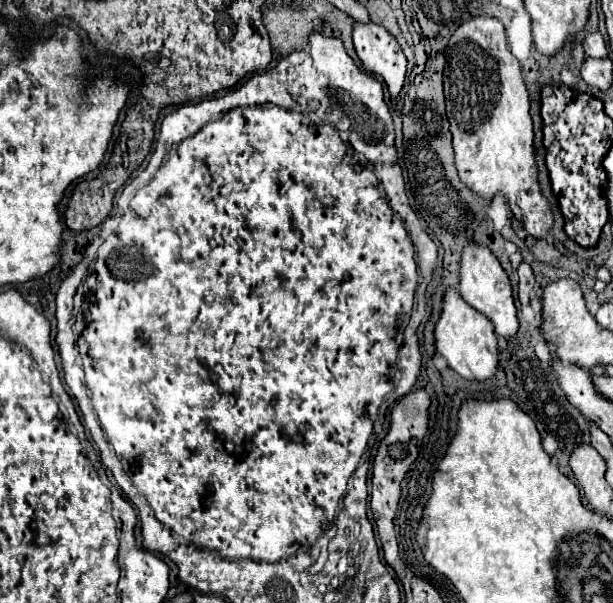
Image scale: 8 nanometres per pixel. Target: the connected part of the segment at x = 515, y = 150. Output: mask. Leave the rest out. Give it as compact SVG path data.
M478 16L478 18L472 18L468 22L464 22L450 38L448 42L448 48L446 48L446 68L444 68L444 94L446 94L446 116L448 116L448 122L450 122L450 132L452 132L452 144L454 144L454 152L456 152L456 170L458 170L458 176L460 180L464 182L464 186L468 186L474 194L480 194L480 198L492 202L496 194L502 192L502 196L508 200L508 206L510 206L510 212L514 214L514 218L518 222L522 222L522 228L536 240L542 240L548 236L548 232L552 230L554 226L554 214L552 214L552 208L550 208L550 202L548 198L542 194L540 190L540 182L538 182L538 166L536 166L536 150L534 150L534 132L532 132L532 116L530 116L530 98L528 98L528 90L526 90L526 84L522 80L522 74L520 74L520 62L512 56L512 52L508 50L508 44L506 44L506 34L504 34L504 26L500 20L496 18L490 18L490 16Z

